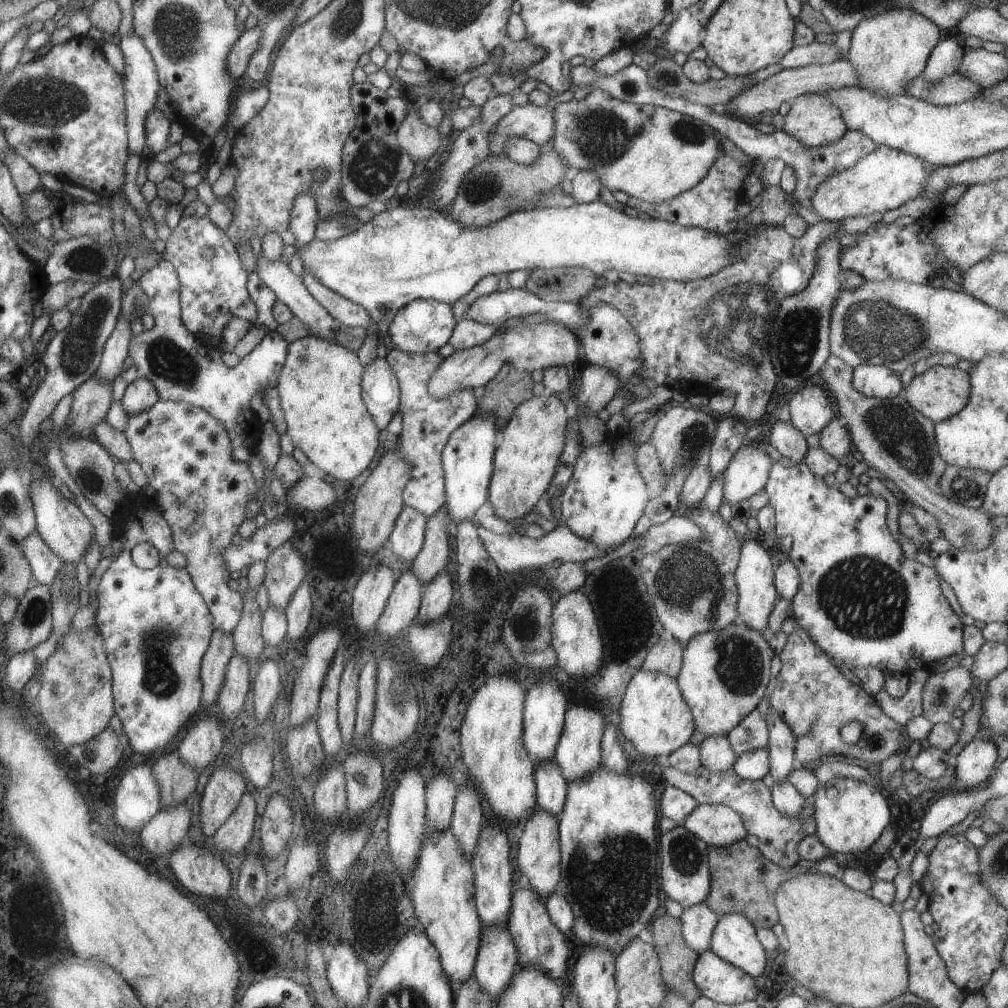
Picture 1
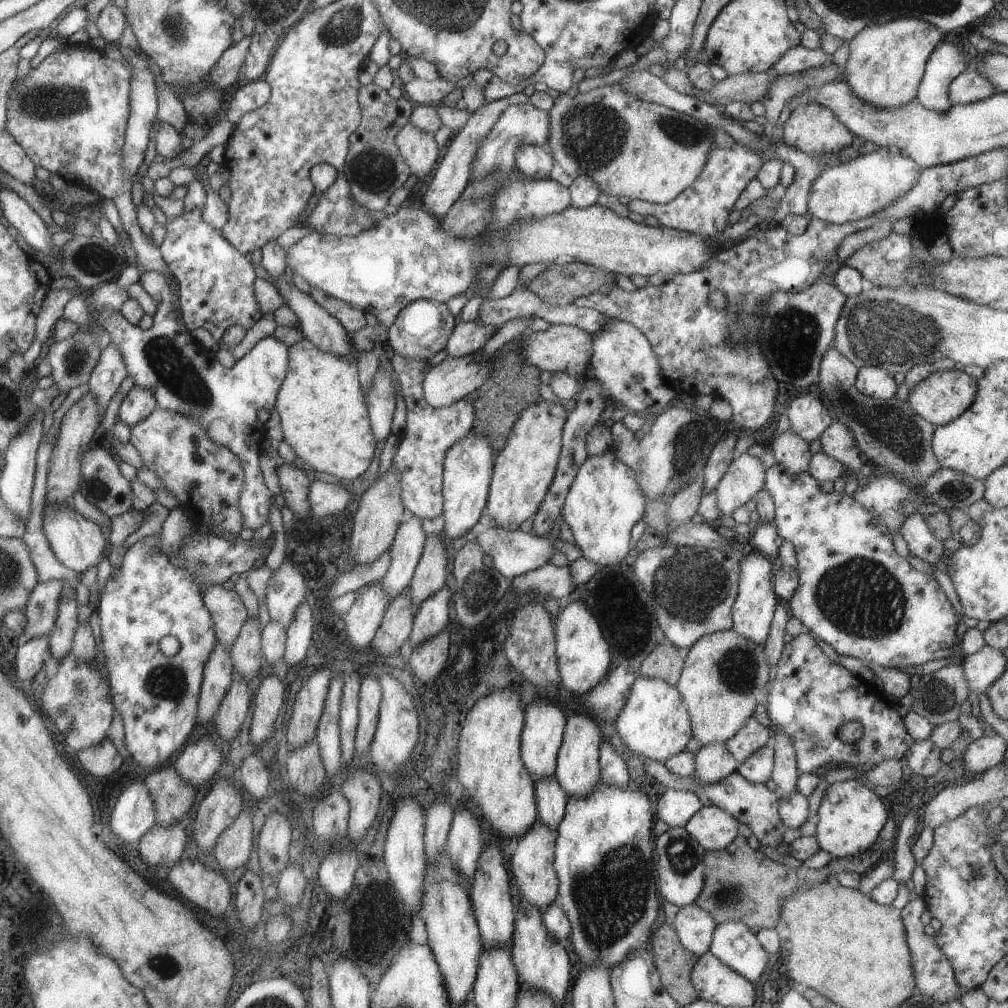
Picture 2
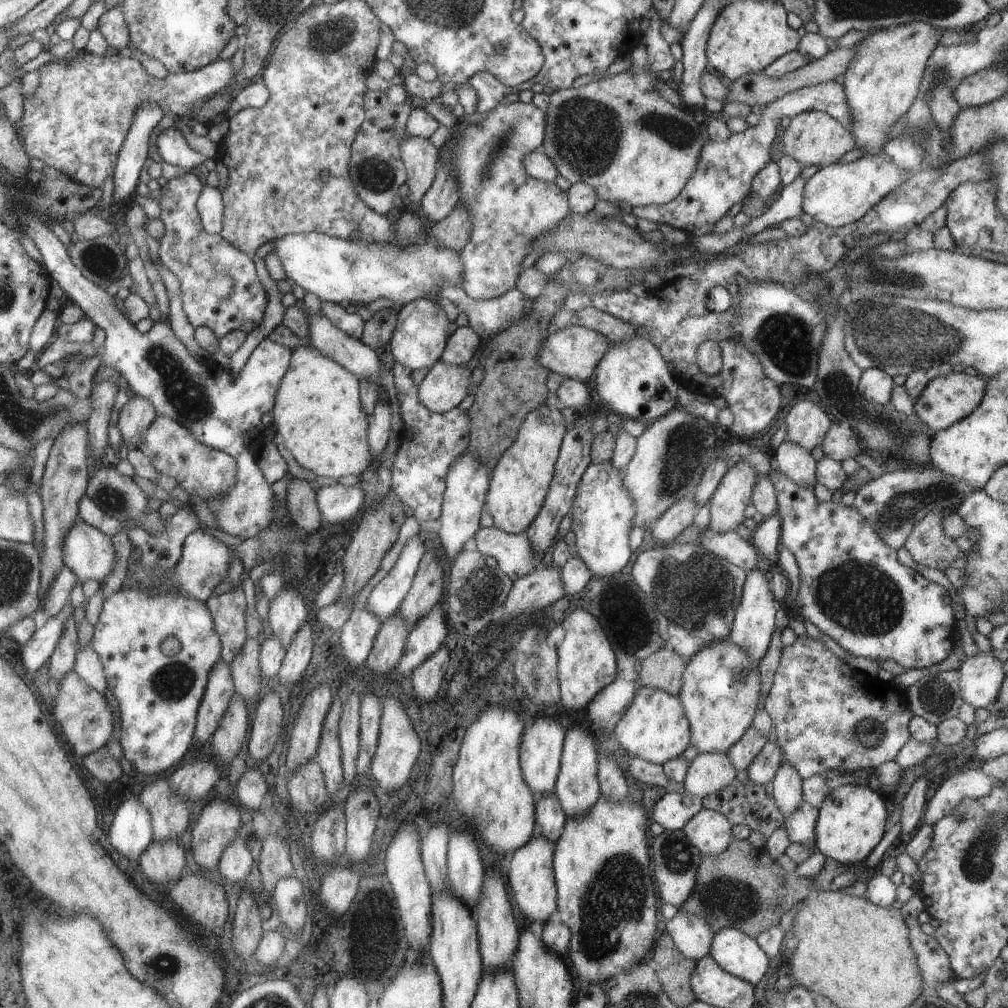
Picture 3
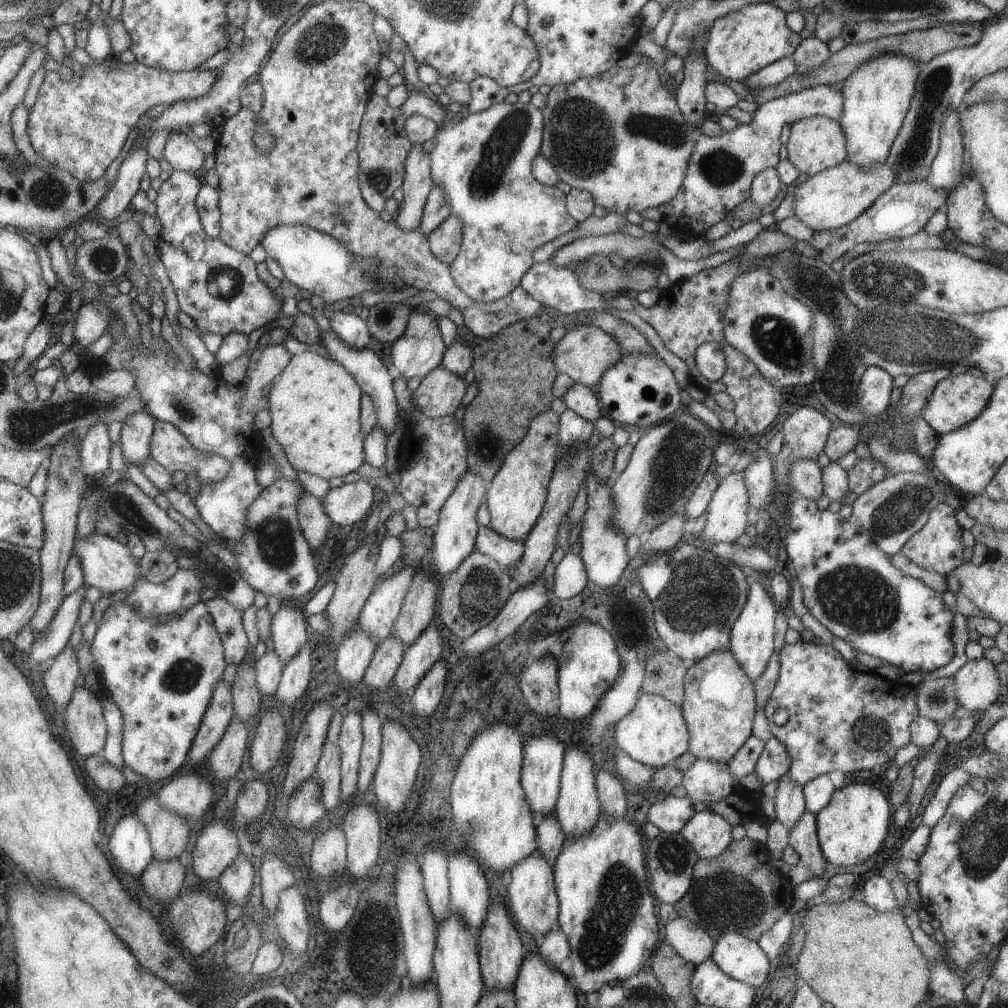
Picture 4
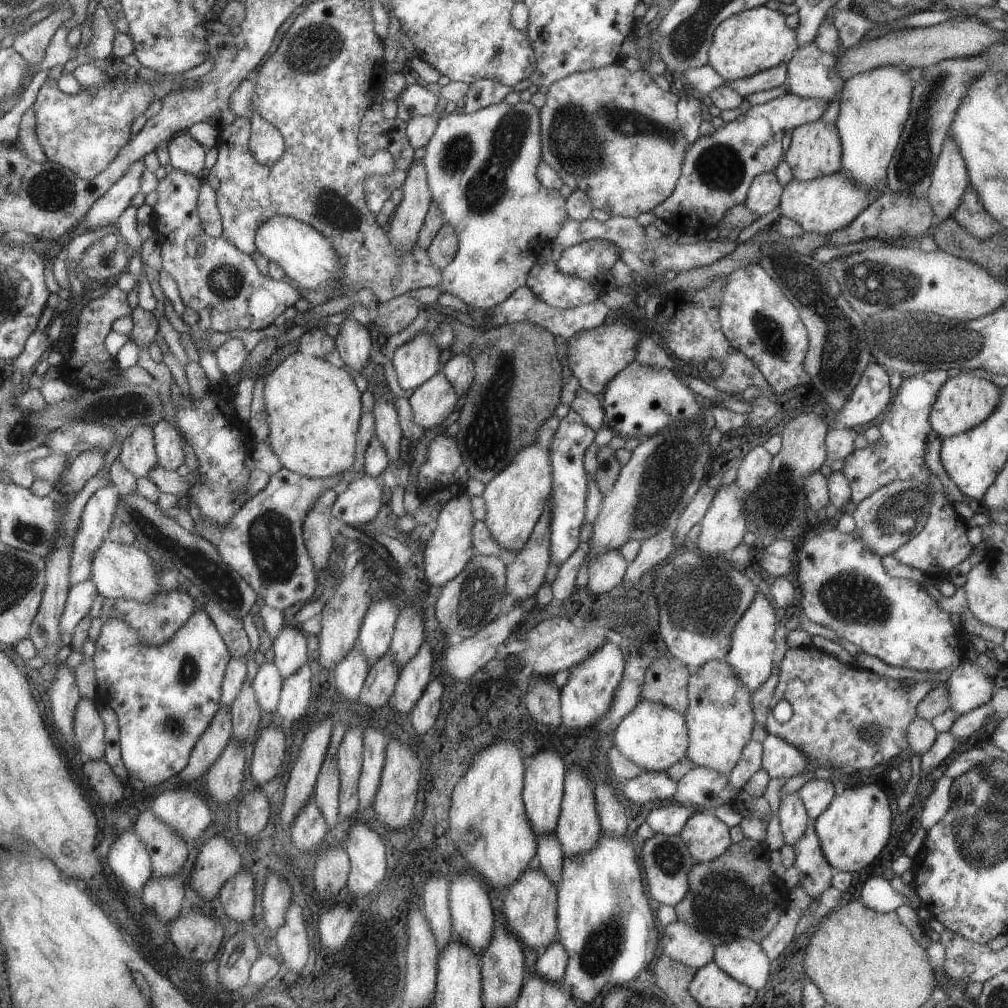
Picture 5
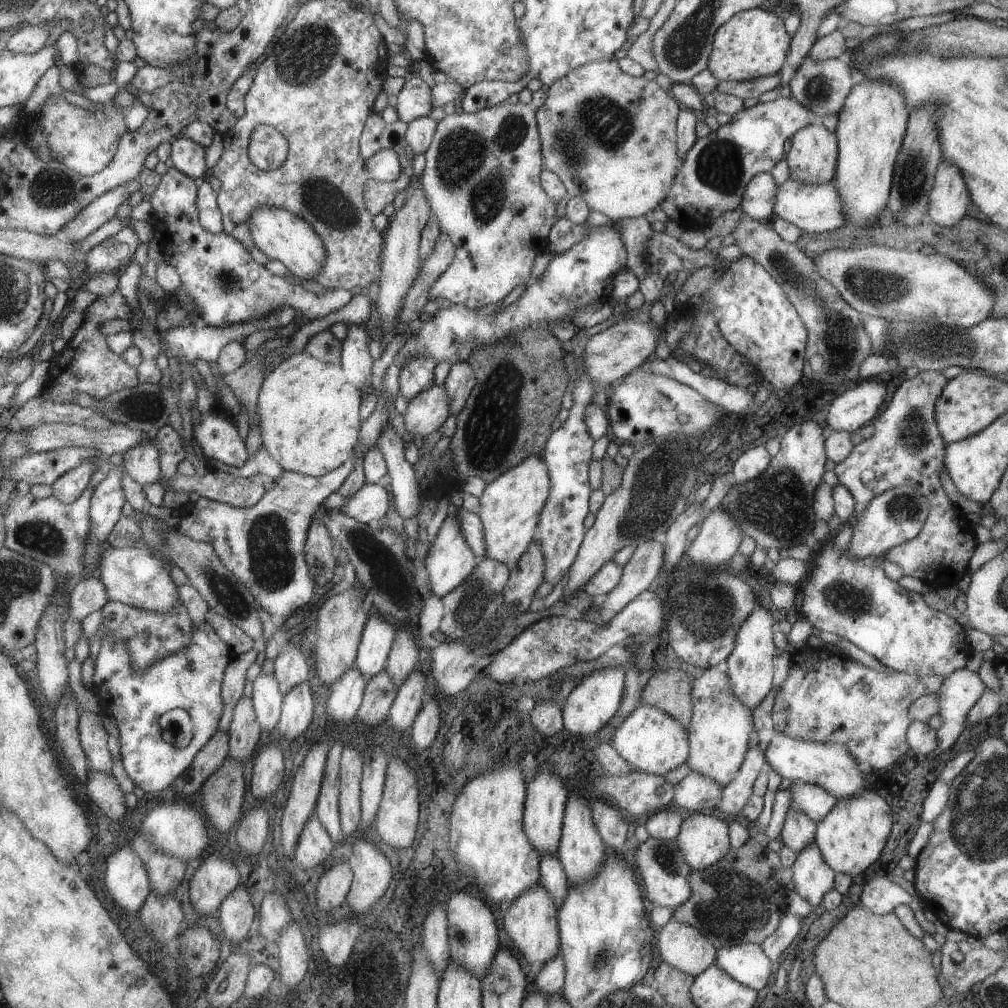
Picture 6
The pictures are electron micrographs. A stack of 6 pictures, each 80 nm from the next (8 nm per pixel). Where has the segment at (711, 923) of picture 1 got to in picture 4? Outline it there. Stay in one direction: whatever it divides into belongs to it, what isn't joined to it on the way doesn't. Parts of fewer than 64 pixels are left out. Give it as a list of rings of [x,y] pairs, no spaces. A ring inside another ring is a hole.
[[[677,916],[666,922],[663,930],[663,942],[691,965],[697,966],[710,958],[714,944],[712,938],[688,918]]]

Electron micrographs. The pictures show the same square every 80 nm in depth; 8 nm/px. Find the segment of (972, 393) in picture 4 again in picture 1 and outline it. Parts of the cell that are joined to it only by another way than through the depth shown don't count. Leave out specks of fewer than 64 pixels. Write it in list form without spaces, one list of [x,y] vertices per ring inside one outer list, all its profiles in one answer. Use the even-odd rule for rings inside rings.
[[[933,365],[922,373],[914,374],[909,385],[902,390],[903,398],[933,424],[952,417],[965,406],[970,393],[969,375],[956,366]]]

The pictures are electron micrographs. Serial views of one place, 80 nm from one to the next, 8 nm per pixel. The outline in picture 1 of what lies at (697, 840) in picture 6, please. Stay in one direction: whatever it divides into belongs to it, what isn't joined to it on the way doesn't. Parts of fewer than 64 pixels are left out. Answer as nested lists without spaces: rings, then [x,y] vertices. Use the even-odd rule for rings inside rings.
[[[727,803],[698,804],[680,825],[708,847],[728,847],[748,834],[739,814]]]

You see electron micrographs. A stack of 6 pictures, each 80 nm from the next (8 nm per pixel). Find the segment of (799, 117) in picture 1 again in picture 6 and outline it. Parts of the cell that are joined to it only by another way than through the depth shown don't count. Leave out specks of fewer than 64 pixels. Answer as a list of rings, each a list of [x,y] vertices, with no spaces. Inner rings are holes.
[[[812,122],[791,136],[791,148],[785,156],[789,179],[799,184],[823,184],[835,175],[837,165],[837,142],[834,132],[827,131],[820,123]]]

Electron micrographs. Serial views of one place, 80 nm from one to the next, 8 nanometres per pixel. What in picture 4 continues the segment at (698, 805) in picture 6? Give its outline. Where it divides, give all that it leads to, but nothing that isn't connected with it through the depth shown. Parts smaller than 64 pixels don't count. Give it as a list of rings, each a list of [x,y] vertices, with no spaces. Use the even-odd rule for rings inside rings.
[[[695,759],[682,774],[683,794],[703,804],[714,804],[736,790],[737,780],[727,763]]]

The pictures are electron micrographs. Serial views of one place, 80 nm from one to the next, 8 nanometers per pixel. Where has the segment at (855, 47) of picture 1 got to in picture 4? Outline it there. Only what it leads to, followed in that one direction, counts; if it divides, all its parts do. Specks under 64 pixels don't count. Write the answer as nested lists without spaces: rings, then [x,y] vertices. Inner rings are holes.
[[[877,54],[865,64],[859,64],[841,88],[842,110],[838,124],[845,138],[847,162],[853,166],[873,168],[887,160],[889,148],[901,128],[913,97],[919,62],[901,54]]]

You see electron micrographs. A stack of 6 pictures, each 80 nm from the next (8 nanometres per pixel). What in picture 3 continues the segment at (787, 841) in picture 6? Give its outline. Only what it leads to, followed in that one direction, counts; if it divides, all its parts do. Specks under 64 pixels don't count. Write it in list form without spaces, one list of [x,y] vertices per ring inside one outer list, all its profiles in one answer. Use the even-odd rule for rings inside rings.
[[[783,759],[783,762],[779,764],[771,784],[771,798],[779,814],[783,818],[787,814],[793,814],[793,810],[797,810],[797,806],[803,802],[802,780],[788,760]]]

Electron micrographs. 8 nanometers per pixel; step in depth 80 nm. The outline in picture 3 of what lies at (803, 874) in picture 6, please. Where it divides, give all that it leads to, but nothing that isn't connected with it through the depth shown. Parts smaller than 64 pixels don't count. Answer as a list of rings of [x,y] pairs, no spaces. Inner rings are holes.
[[[801,802],[793,814],[787,814],[784,818],[783,830],[786,831],[789,842],[793,844],[805,844],[811,850],[815,847],[815,824],[818,810],[809,806],[807,802]]]

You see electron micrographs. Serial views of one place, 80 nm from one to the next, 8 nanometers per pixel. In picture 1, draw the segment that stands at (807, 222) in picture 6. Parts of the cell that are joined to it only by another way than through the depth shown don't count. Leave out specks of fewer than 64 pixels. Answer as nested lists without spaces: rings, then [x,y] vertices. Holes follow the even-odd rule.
[[[880,145],[851,168],[825,179],[817,187],[809,204],[821,218],[831,222],[874,212],[883,214],[905,204],[907,200],[919,197],[933,169],[932,164],[908,152]]]

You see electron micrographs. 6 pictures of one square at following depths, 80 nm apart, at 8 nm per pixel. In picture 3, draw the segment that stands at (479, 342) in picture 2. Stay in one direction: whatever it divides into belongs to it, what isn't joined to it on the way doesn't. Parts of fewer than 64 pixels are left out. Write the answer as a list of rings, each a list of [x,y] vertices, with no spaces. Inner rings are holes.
[[[470,325],[457,328],[448,337],[440,360],[443,364],[451,364],[451,366],[467,365],[467,362],[473,358],[479,348],[480,343],[481,339],[473,332]]]

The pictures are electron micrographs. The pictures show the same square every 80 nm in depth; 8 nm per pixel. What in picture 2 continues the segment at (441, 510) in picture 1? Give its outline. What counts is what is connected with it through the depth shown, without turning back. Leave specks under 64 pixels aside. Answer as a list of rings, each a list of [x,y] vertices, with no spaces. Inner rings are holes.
[[[427,534],[421,557],[408,586],[407,592],[411,596],[411,602],[419,606],[427,596],[437,592],[444,586],[447,570],[446,540],[436,534]]]

